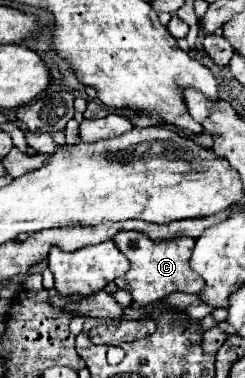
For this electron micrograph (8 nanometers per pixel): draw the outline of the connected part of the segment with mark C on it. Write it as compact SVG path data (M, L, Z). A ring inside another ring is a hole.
M118 231L114 235L116 247L130 259L130 269L126 271L126 287L138 305L152 305L162 301L174 291L200 293L204 289L204 279L190 267L190 255L194 249L192 237L174 237L168 241L152 241L140 231Z

